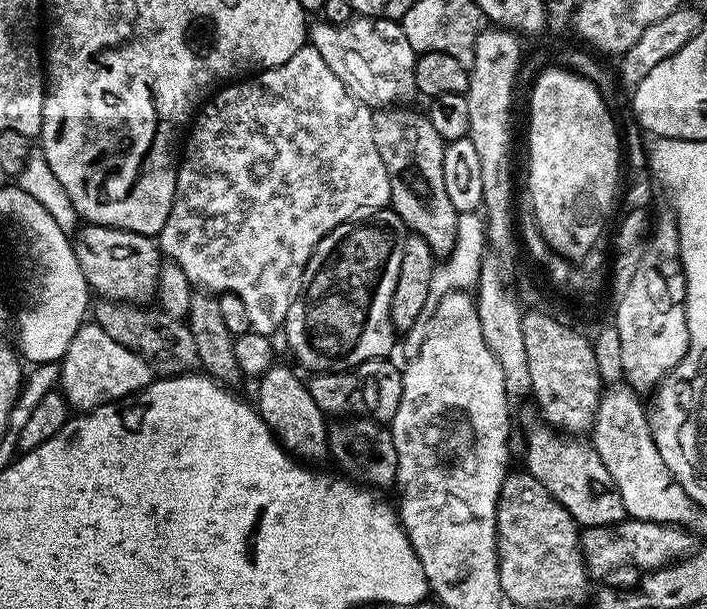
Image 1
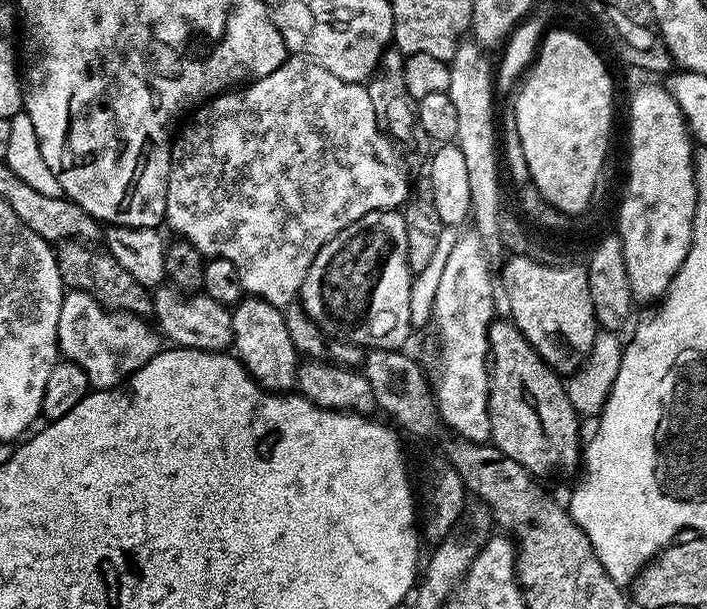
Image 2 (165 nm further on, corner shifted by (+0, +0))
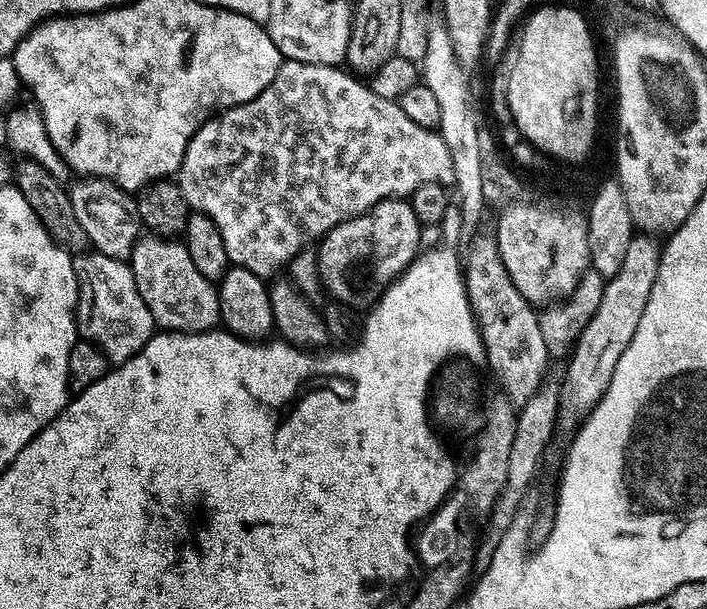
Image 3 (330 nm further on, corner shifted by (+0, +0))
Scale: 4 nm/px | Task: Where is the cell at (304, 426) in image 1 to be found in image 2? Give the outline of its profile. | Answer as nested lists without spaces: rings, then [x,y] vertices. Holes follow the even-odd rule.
[[[248,296],[231,309],[232,348],[234,355],[261,388],[277,394],[288,394],[296,388],[298,353],[286,330],[283,311],[256,296]]]

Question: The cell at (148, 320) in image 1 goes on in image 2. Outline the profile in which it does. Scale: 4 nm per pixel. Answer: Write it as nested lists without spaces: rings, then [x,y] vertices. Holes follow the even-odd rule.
[[[66,240],[55,249],[58,270],[65,285],[77,292],[90,294],[109,312],[135,312],[137,316],[147,317],[152,312],[152,292],[143,288],[125,268],[118,266],[118,262],[108,251],[103,247],[96,247],[100,246],[89,246],[83,240]]]

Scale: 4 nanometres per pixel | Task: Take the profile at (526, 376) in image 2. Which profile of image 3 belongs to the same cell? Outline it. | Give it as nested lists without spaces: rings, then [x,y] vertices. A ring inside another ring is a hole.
[[[477,231],[468,244],[467,256],[462,262],[464,274],[464,289],[468,292],[468,301],[472,307],[472,315],[476,317],[476,327],[480,329],[479,343],[485,346],[485,358],[487,360],[487,371],[496,375],[499,391],[512,401],[513,405],[524,405],[527,400],[539,390],[539,386],[546,379],[550,357],[542,338],[542,331],[539,330],[537,309],[527,300],[518,294],[518,286],[510,282],[510,274],[506,274],[506,266],[502,266],[502,254],[498,254],[498,242],[491,231]]]

